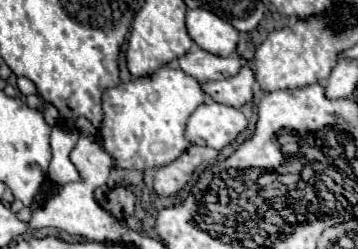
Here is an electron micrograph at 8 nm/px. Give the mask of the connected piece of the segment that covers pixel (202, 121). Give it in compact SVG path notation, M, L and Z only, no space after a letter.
M209 100L189 116L185 138L189 144L221 150L245 128L247 118L241 114L241 110Z

